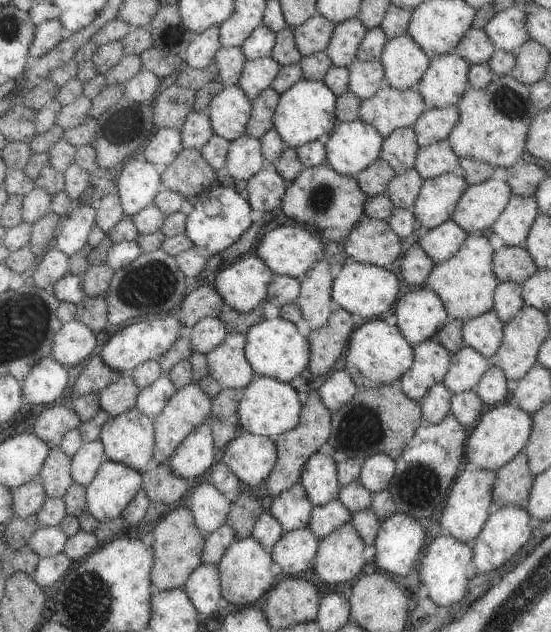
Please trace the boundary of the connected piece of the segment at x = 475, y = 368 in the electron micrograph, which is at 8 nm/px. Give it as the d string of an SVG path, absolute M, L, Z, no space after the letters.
M463 345L450 354L450 363L441 383L452 393L468 391L474 388L489 365L484 356Z

